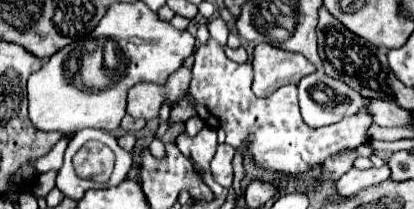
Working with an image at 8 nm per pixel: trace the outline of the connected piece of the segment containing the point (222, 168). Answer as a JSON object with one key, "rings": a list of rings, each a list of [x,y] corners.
{"rings":[[[221,143],[221,145],[217,147],[217,153],[215,153],[213,161],[211,161],[211,173],[213,173],[215,181],[217,181],[219,185],[227,187],[227,189],[229,189],[231,183],[233,183],[233,169],[231,169],[231,159],[233,159],[233,155],[235,155],[235,149],[233,149],[231,145],[227,145],[227,143]]]}

